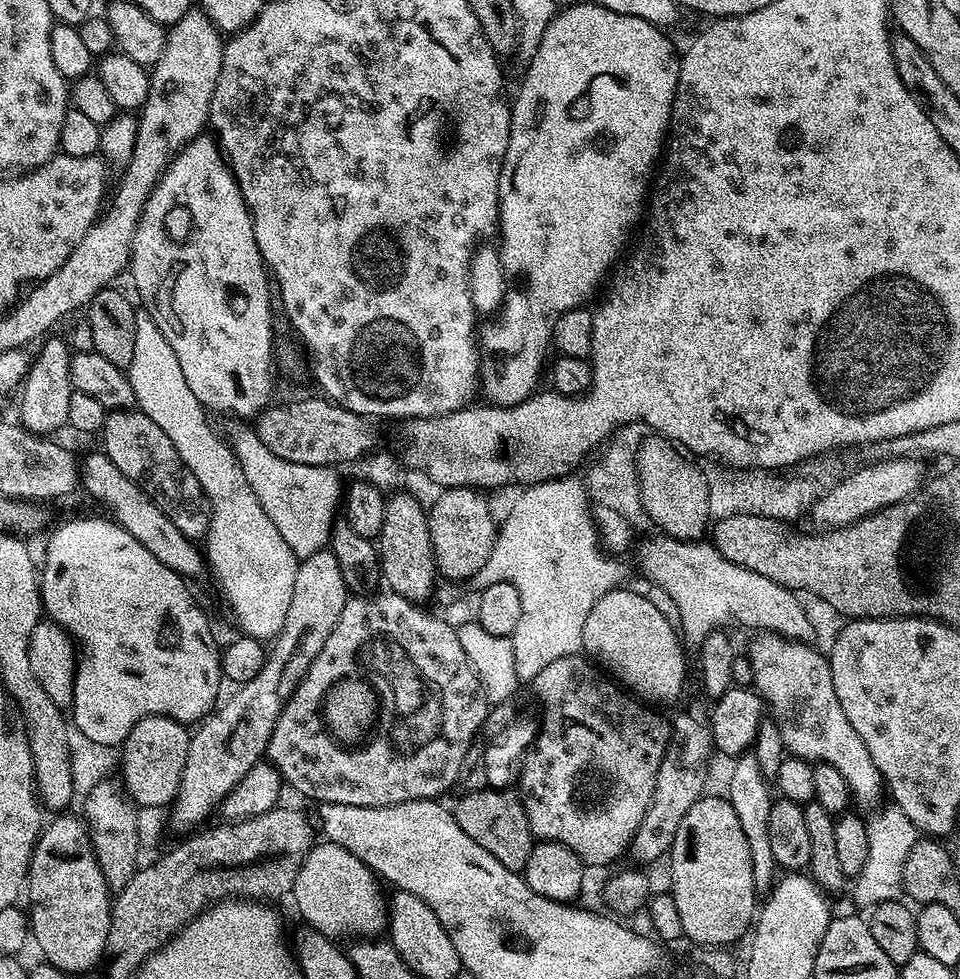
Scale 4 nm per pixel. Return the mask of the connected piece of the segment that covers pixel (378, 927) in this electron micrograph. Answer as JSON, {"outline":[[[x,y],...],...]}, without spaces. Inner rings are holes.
{"outline":[[[324,840],[313,843],[311,850],[304,856],[302,866],[294,878],[291,899],[296,899],[296,908],[300,911],[303,923],[315,932],[321,932],[323,936],[341,938],[340,936],[352,936],[351,938],[376,938],[379,932],[383,933],[388,926],[389,905],[386,903],[386,892],[382,889],[381,881],[371,868],[367,868],[363,862],[350,850],[338,846],[334,842]]]}

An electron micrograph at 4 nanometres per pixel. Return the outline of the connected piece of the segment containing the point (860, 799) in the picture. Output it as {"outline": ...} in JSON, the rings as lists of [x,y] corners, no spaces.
{"outline":[[[771,630],[757,636],[746,648],[753,666],[754,688],[776,721],[785,749],[803,760],[837,767],[846,778],[846,786],[850,786],[855,807],[875,809],[879,800],[885,799],[886,785],[874,758],[870,758],[870,750],[866,750],[866,742],[858,738],[858,730],[850,726],[850,718],[838,702],[828,656],[815,652],[811,643],[789,640]]]}

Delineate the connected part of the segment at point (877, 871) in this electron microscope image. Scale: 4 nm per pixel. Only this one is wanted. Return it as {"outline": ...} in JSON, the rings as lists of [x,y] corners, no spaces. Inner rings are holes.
{"outline":[[[881,807],[875,813],[877,816],[873,820],[867,821],[870,846],[868,847],[866,866],[862,866],[860,875],[855,877],[853,883],[856,885],[852,888],[852,896],[865,910],[887,900],[901,899],[904,891],[906,854],[910,854],[910,850],[918,839],[918,829],[912,825],[910,818],[906,818],[906,814],[902,814],[900,808],[887,807]]]}

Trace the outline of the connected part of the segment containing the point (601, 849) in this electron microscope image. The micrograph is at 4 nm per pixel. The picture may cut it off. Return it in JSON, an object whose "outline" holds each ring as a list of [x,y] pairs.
{"outline":[[[577,654],[566,658],[558,658],[555,662],[550,662],[550,666],[545,666],[542,674],[538,674],[535,680],[531,681],[530,688],[536,691],[544,716],[541,715],[539,717],[539,732],[536,735],[535,743],[528,750],[518,781],[518,795],[524,802],[524,809],[528,815],[533,837],[540,840],[556,840],[560,844],[565,844],[567,848],[574,850],[574,854],[578,854],[578,858],[583,860],[585,865],[588,866],[592,866],[592,864],[608,864],[615,856],[620,856],[623,852],[625,855],[626,849],[631,845],[632,836],[638,830],[638,826],[650,806],[652,795],[654,794],[654,786],[658,778],[658,770],[662,766],[662,758],[668,749],[668,742],[672,739],[669,721],[667,719],[663,720],[656,713],[659,711],[655,707],[641,702],[635,695],[629,694],[623,687],[613,683],[607,675],[604,675],[604,677],[599,676],[599,674],[604,675],[597,671],[583,655]]]}

